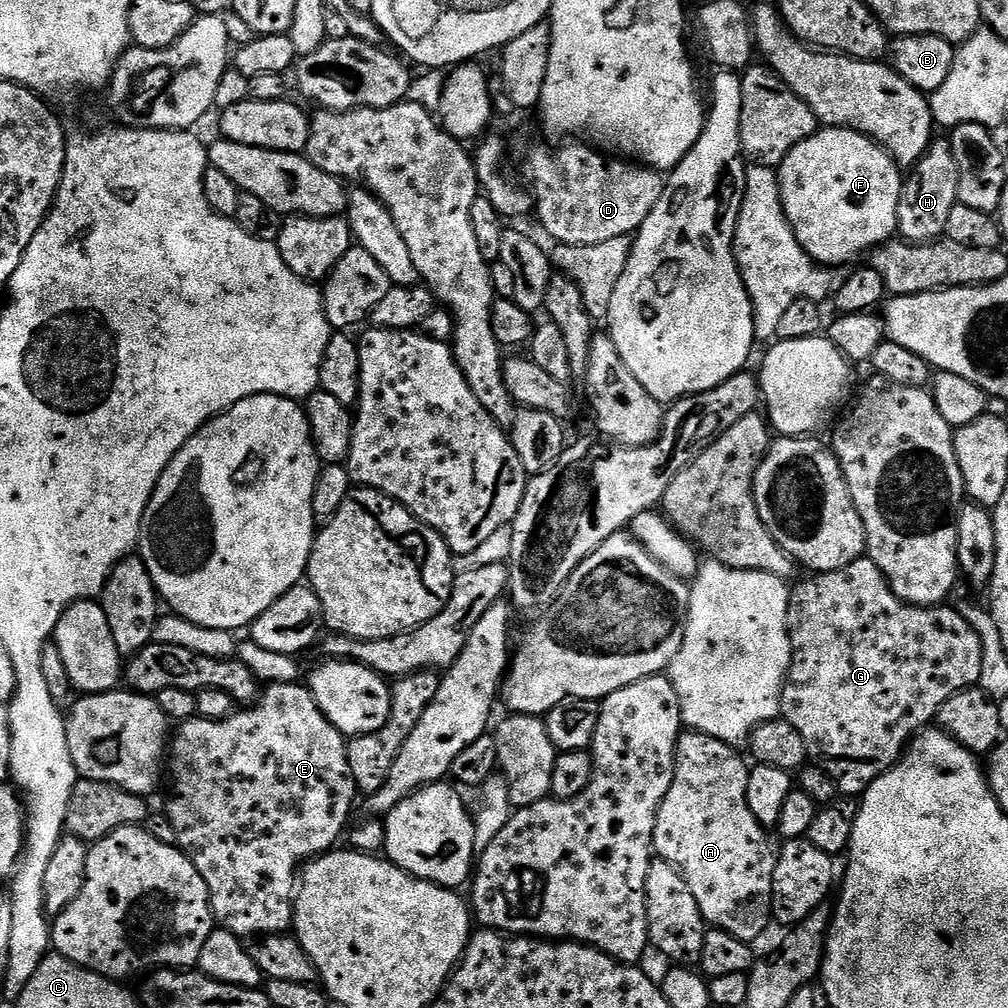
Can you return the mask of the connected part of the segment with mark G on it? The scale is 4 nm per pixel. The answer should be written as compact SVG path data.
M867 558L850 562L850 566L842 566L842 570L818 572L807 578L809 580L802 581L797 588L793 587L788 593L788 637L792 643L792 661L780 695L780 716L786 722L790 722L790 726L794 726L798 734L802 734L802 742L806 742L808 760L824 771L845 797L856 798L882 773L888 772L894 765L900 763L900 757L904 755L904 750L913 737L925 731L931 725L928 723L931 720L933 723L939 717L942 706L951 696L979 685L979 674L982 671L982 642L978 634L970 628L970 622L966 622L966 618L962 618L962 614L955 607L920 608L916 604L907 604L904 600L898 599L882 570L878 570L878 566L874 566L874 562Z

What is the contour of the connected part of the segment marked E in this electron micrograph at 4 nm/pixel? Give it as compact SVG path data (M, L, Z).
M303 683L272 684L263 689L259 700L251 706L241 707L233 711L231 716L221 720L205 720L193 718L183 721L175 729L170 740L170 762L172 758L172 793L168 796L166 815L177 834L175 847L183 852L184 857L202 874L202 882L206 882L206 890L212 907L212 919L223 931L233 932L235 936L263 938L279 936L293 927L296 915L294 897L298 891L298 873L309 860L333 851L337 847L336 839L345 835L349 827L348 815L352 812L352 803L358 799L354 774L350 774L348 746L346 737L322 714L318 702L312 692Z

